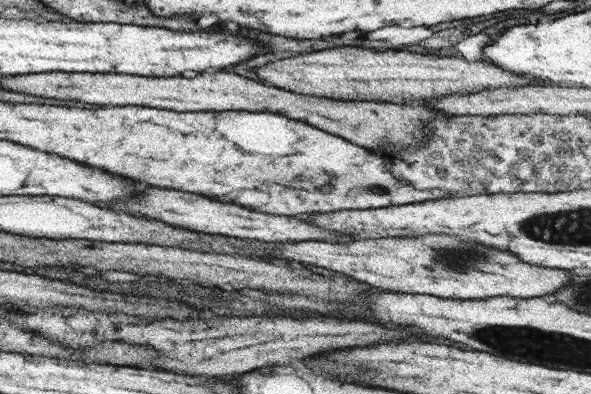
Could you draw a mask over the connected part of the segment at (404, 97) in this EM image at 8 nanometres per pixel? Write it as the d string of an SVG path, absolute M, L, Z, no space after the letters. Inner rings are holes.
M333 48L333 50L321 50L321 52L303 53L302 55L295 55L291 58L284 58L270 63L261 65L260 67L254 68L254 73L258 76L262 82L272 87L277 87L286 91L291 91L302 95L311 95L314 97L327 97L328 99L335 100L346 100L346 101L383 101L384 103L414 103L423 99L432 99L433 97L444 97L449 93L457 93L464 95L465 93L472 93L481 89L488 89L489 87L522 87L529 86L531 82L537 82L537 80L531 80L532 76L524 76L524 74L514 74L508 70L503 70L493 64L492 62L485 62L484 60L463 60L457 57L446 57L437 55L423 55L419 53L411 52L393 52L393 50L385 50L385 52L371 52L371 50L359 50L359 48Z

